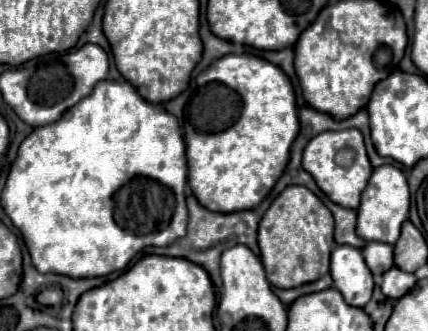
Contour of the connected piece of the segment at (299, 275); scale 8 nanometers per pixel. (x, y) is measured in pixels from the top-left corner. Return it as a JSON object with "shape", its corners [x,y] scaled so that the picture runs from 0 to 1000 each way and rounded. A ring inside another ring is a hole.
{"shape":[[[671,562],[605,677],[605,755],[624,846],[643,870],[694,870],[764,828],[778,743],[778,647],[713,562]]]}

